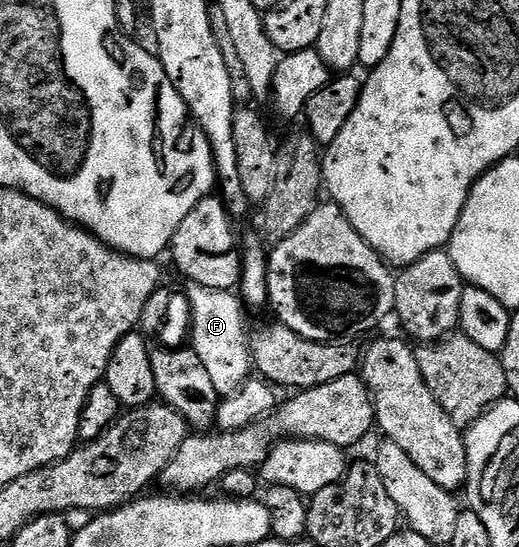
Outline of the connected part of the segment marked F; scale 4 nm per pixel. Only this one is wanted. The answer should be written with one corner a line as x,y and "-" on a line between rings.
193,285
187,287
186,293
192,306
191,349
196,351
198,360
202,360
221,396
237,394
254,374
250,334
247,329
244,331
245,307
241,299
231,290
211,290

